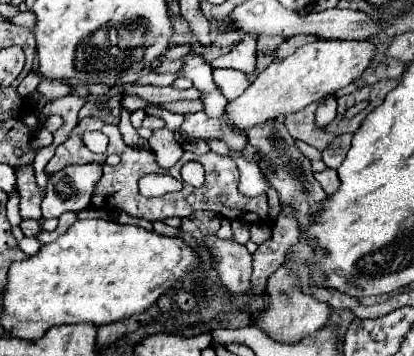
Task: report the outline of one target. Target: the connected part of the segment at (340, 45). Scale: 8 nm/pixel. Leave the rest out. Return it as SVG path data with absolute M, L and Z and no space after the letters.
M317 40L309 42L301 48L297 48L293 54L289 54L283 62L269 64L257 80L241 94L237 100L227 102L225 114L219 120L209 118L205 112L187 114L185 120L199 120L199 127L187 129L189 136L196 140L223 140L221 124L227 124L243 134L251 130L257 124L263 124L267 120L275 120L279 116L287 116L293 112L303 110L307 104L317 102L325 98L327 94L337 92L339 88L349 86L353 80L357 80L363 70L369 66L371 58L375 56L375 44L365 40Z

